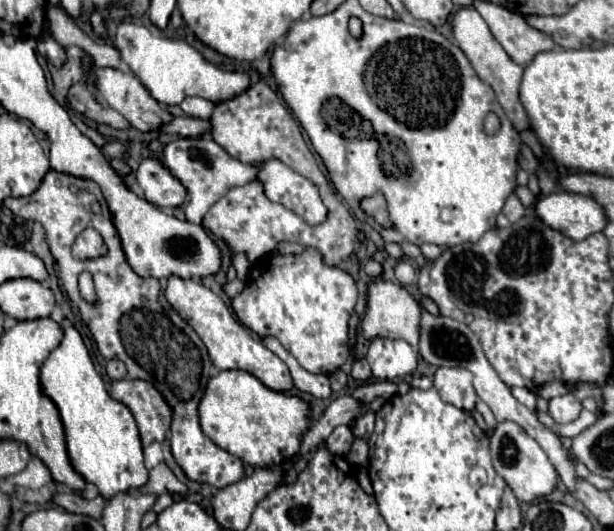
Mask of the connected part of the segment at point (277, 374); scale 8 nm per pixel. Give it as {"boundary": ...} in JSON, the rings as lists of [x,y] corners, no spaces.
{"boundary":[[[170,275],[166,281],[166,291],[164,291],[168,303],[174,307],[174,311],[198,333],[198,337],[204,341],[210,361],[214,363],[216,369],[224,371],[224,369],[240,369],[246,371],[250,375],[254,375],[260,383],[264,383],[268,389],[272,391],[290,391],[294,387],[290,371],[286,367],[286,363],[274,355],[270,349],[266,349],[256,337],[252,337],[252,333],[240,325],[232,311],[224,305],[224,301],[212,293],[208,287],[204,287],[198,281],[192,279],[182,279],[176,275]]]}

